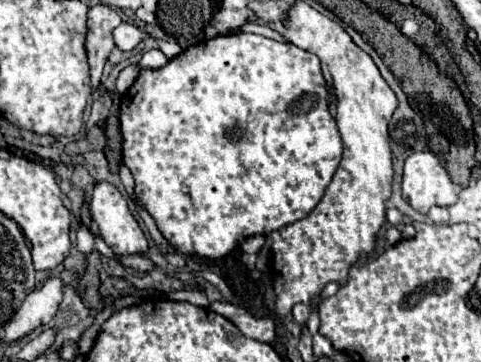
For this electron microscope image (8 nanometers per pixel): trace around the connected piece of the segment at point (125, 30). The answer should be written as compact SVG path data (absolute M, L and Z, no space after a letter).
M121 23L117 29L113 30L113 38L115 45L121 51L133 51L141 41L145 41L147 37L151 37L145 29L135 27L131 23Z

